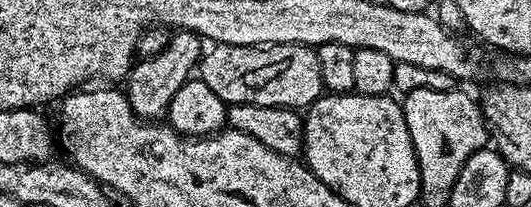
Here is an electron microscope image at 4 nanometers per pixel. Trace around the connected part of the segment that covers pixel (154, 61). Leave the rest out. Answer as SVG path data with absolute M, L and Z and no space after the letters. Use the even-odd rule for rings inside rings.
M177 30L170 35L167 46L155 54L155 58L138 59L129 70L123 84L123 91L129 98L133 113L145 122L157 122L168 113L171 98L183 86L186 80L194 75L203 55L203 41L193 32ZM202 47L202 48L201 48Z

